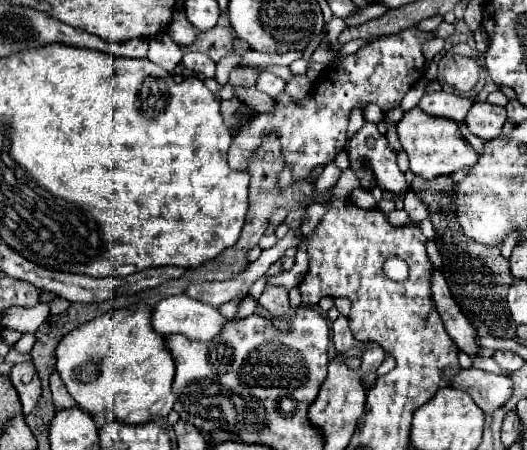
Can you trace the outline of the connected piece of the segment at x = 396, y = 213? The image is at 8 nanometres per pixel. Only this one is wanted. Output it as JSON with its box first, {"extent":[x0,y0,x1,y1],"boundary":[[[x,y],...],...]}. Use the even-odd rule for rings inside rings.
{"extent":[387,209,410,227],"boundary":[[[394,209],[387,215],[387,217],[389,222],[395,227],[404,226],[410,222],[409,215],[404,209]]]}

